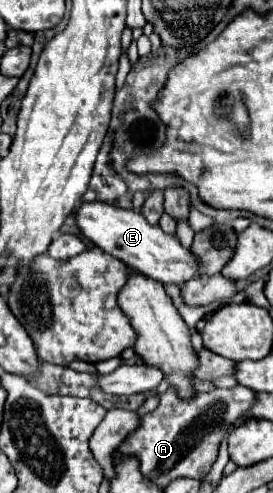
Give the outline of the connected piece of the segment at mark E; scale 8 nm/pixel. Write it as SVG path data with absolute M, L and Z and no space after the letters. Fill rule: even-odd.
M81 202L75 210L75 222L81 234L99 246L103 252L119 258L139 274L149 276L163 284L181 284L197 276L197 258L191 250L183 248L177 236L165 234L159 226L151 226L141 212L119 208L107 202Z

